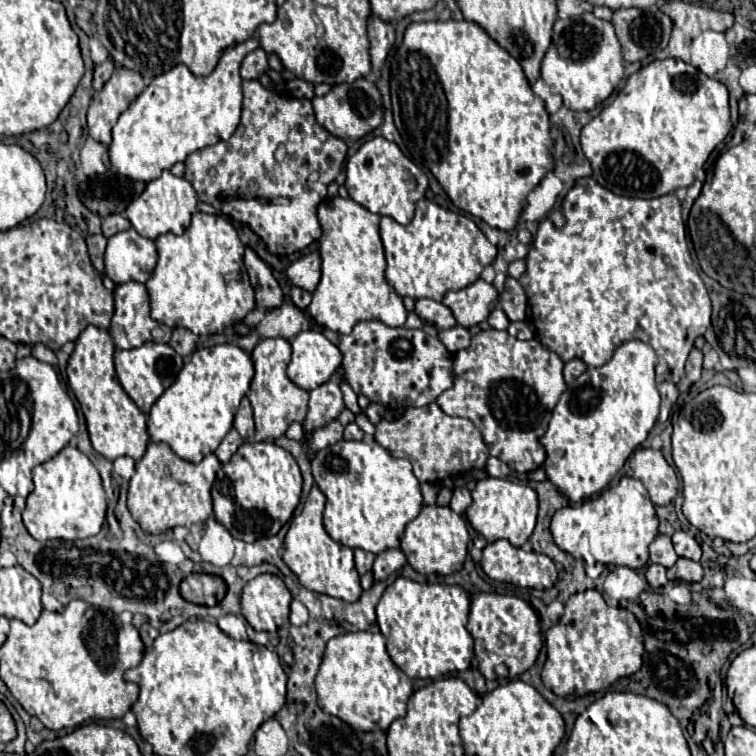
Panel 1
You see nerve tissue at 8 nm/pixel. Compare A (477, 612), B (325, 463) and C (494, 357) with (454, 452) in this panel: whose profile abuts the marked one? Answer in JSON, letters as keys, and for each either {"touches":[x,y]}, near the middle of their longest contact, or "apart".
{"A":"apart","B":{"touches":[399,457]},"C":{"touches":[467,419]}}

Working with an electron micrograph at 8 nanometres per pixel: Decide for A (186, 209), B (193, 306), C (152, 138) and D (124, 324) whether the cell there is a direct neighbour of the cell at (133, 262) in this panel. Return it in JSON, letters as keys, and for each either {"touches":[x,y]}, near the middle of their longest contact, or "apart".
{"A":{"touches":[142,234]},"B":{"touches":[156,261]},"C":"apart","D":{"touches":[131,280]}}

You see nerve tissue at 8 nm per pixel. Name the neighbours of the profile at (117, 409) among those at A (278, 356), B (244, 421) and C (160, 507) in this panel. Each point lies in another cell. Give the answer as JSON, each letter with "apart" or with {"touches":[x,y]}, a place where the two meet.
{"A":"apart","B":"apart","C":{"touches":[144,453]}}

